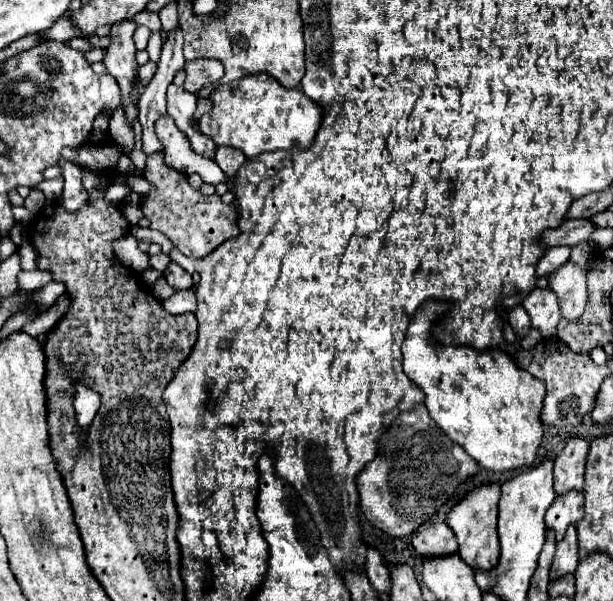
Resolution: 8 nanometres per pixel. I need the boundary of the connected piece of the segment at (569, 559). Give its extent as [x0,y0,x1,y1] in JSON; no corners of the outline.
[551,525,579,581]

